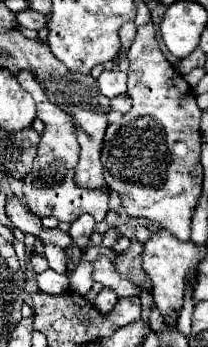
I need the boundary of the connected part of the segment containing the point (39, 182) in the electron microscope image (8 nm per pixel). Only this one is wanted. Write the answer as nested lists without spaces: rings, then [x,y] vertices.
[[[19,71],[17,81],[35,99],[37,117],[45,123],[45,131],[41,135],[41,143],[37,147],[37,157],[33,163],[33,171],[41,171],[41,173],[37,177],[35,175],[25,177],[23,195],[25,195],[27,207],[39,217],[53,215],[65,223],[73,223],[83,213],[91,213],[95,217],[95,221],[103,221],[109,211],[109,207],[107,207],[109,195],[101,193],[99,189],[79,189],[73,181],[73,169],[79,159],[79,143],[75,137],[75,125],[73,125],[71,117],[63,109],[59,109],[57,105],[49,103],[43,87],[37,85],[37,79],[33,77],[33,73]]]

